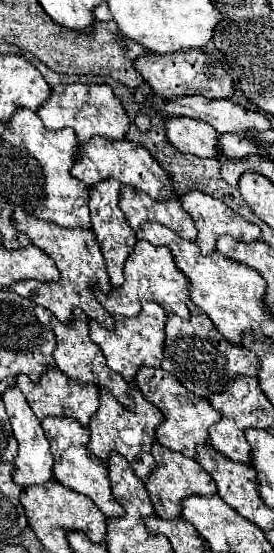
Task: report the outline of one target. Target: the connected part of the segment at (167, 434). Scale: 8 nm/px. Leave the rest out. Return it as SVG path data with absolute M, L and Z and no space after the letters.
M142 366L136 374L136 384L142 390L142 394L148 398L148 402L158 406L158 410L164 416L164 422L156 426L156 440L174 452L182 452L184 456L194 458L196 446L202 442L208 442L208 428L214 422L218 422L220 418L218 412L208 404L206 398L200 398L188 392L170 372L162 368Z

